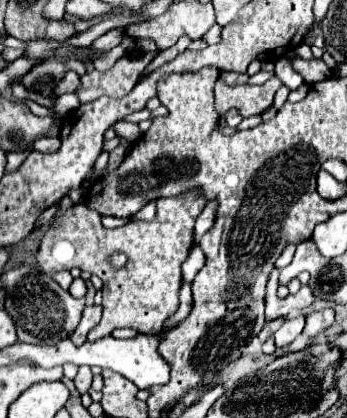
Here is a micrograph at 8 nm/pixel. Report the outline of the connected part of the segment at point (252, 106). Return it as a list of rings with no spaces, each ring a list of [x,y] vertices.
[[[271,77],[263,85],[237,85],[237,87],[229,87],[217,81],[215,107],[219,109],[219,113],[225,113],[231,107],[235,107],[241,113],[241,117],[259,115],[273,105],[273,95],[277,93],[279,87],[281,79],[277,77]]]

